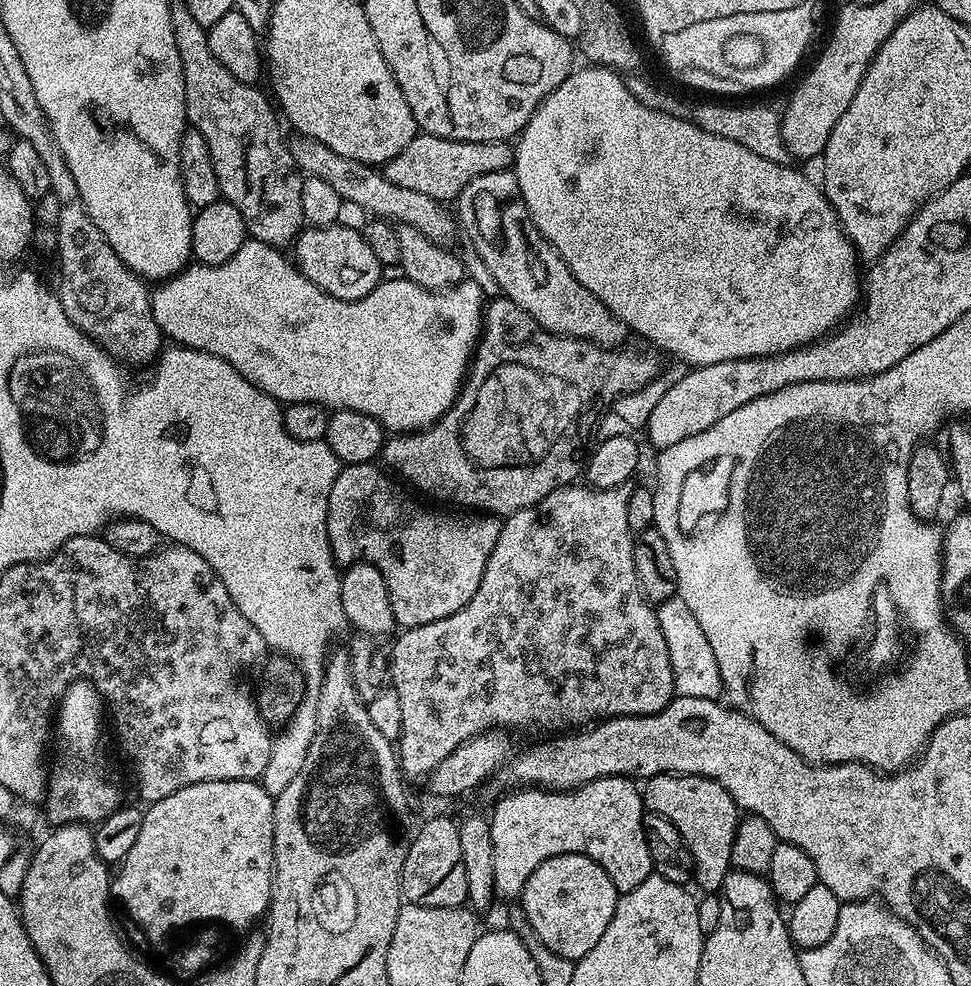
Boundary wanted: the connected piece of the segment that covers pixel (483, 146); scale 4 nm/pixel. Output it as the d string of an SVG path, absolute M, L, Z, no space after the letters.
M417 134L394 159L383 165L384 177L398 186L406 186L406 190L418 190L418 194L426 194L441 202L452 202L474 178L482 174L494 174L511 169L514 164L514 148L511 143L503 140L494 142L462 142L450 138L438 138L427 134Z

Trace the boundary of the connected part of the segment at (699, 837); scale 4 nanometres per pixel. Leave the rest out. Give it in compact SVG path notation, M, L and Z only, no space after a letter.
M665 774L649 776L645 784L648 784L642 788L645 809L666 818L666 822L674 822L678 834L682 834L682 842L688 847L690 872L694 880L696 876L701 893L719 893L732 868L734 834L742 819L735 798L709 776Z

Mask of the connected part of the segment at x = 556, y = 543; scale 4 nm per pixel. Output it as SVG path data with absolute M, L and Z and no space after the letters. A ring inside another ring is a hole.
M573 482L565 487L555 488L553 492L546 494L546 498L542 498L542 502L518 510L501 523L498 542L494 542L494 550L490 554L490 562L486 562L482 582L474 598L470 598L470 602L462 610L450 614L450 618L438 618L438 622L430 622L426 626L403 629L399 633L401 636L395 637L396 645L390 648L390 686L398 694L402 705L402 734L398 741L398 759L400 771L405 777L427 777L428 773L434 770L434 766L438 766L438 762L446 758L446 754L450 754L480 732L513 730L512 728L537 728L540 732L552 732L555 728L576 730L601 718L653 716L674 699L674 674L666 640L659 628L656 608L644 597L638 574L634 570L634 534L630 530L630 522L626 522L626 502L630 502L632 488L579 488L578 485L579 483Z

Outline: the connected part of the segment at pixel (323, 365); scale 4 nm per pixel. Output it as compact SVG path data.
M247 239L238 254L219 266L209 264L193 263L184 269L178 276L157 283L151 289L152 313L154 322L158 322L161 333L168 336L169 341L185 348L198 348L201 352L209 352L234 366L242 378L249 380L254 386L258 386L266 394L270 394L277 402L283 402L288 406L295 406L298 402L310 402L311 404L322 404L329 410L354 410L374 418L384 429L392 434L403 434L406 432L419 432L430 427L434 421L456 401L460 393L460 386L464 383L464 377L468 374L468 366L472 363L477 343L482 335L484 323L484 309L486 307L486 295L475 284L471 278L465 278L453 288L433 290L423 288L407 278L400 280L385 279L374 291L366 294L361 300L339 300L330 294L326 294L314 282L310 282L296 267L291 259L284 260L285 253L278 248L271 248L261 240Z

